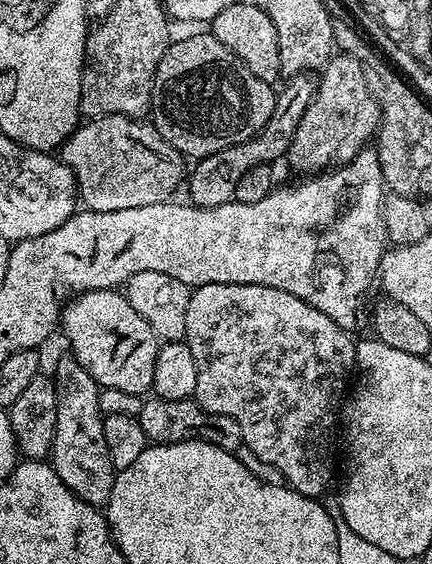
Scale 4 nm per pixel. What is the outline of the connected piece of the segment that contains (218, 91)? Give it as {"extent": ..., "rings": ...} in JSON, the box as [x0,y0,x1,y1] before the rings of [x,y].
{"extent":[149,33,276,161],"rings":[[[209,33],[190,35],[187,39],[175,38],[164,53],[156,69],[154,88],[150,98],[149,118],[154,127],[184,157],[191,155],[197,161],[219,151],[224,141],[245,141],[253,139],[272,117],[276,91],[271,84],[260,81],[246,66],[216,37]]]}

